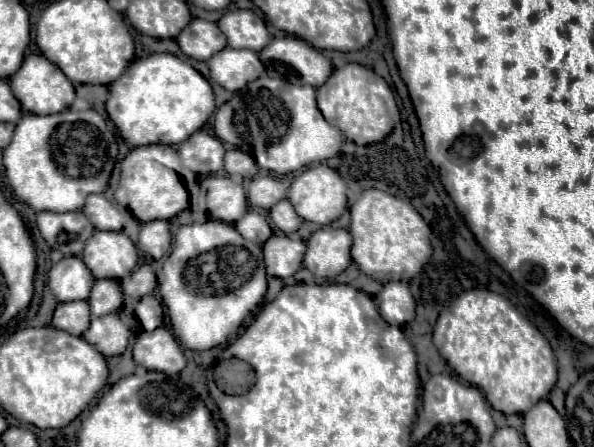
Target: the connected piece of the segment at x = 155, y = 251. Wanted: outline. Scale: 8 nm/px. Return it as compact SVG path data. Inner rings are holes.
M145 222L139 232L139 250L149 254L153 260L161 260L171 250L171 234L167 222Z

